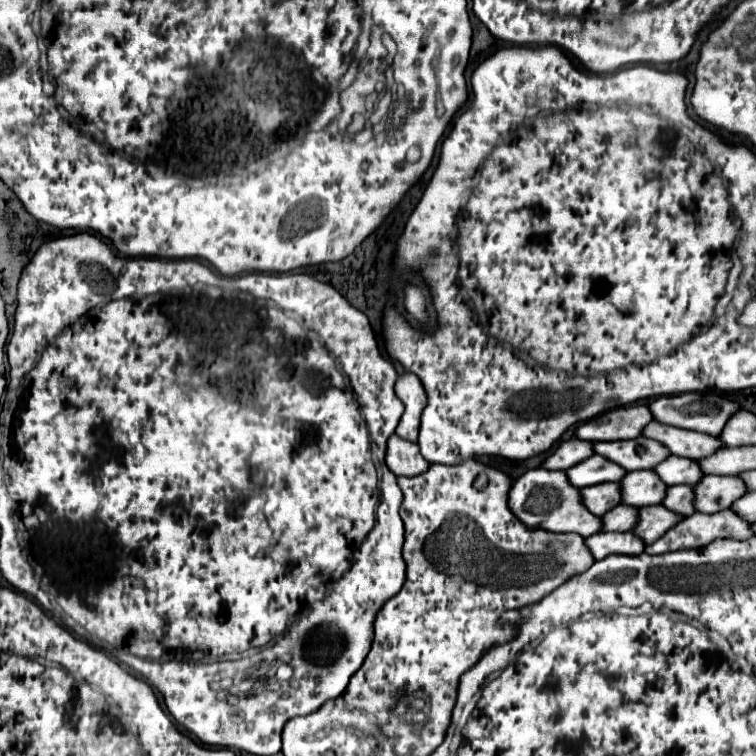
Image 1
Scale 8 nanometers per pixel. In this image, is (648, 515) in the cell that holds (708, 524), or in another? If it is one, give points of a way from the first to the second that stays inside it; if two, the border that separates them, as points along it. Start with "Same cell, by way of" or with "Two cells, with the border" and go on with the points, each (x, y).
Two cells, with the border (646, 545), (658, 541), (670, 529), (673, 529), (680, 521), (683, 521), (685, 517)

